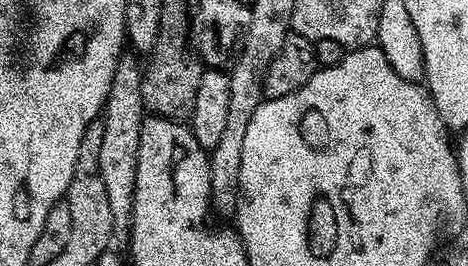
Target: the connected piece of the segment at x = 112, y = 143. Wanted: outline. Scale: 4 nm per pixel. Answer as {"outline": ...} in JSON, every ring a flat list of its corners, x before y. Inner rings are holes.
{"outline":[[120,57,113,72,113,84,109,88,109,96,101,115,103,135,99,171,101,180,105,180,105,192,109,195,109,212,113,212,113,242,116,247,126,247,131,241,133,192,137,184,137,148,141,144,141,128,145,117,141,66,127,57]]}

